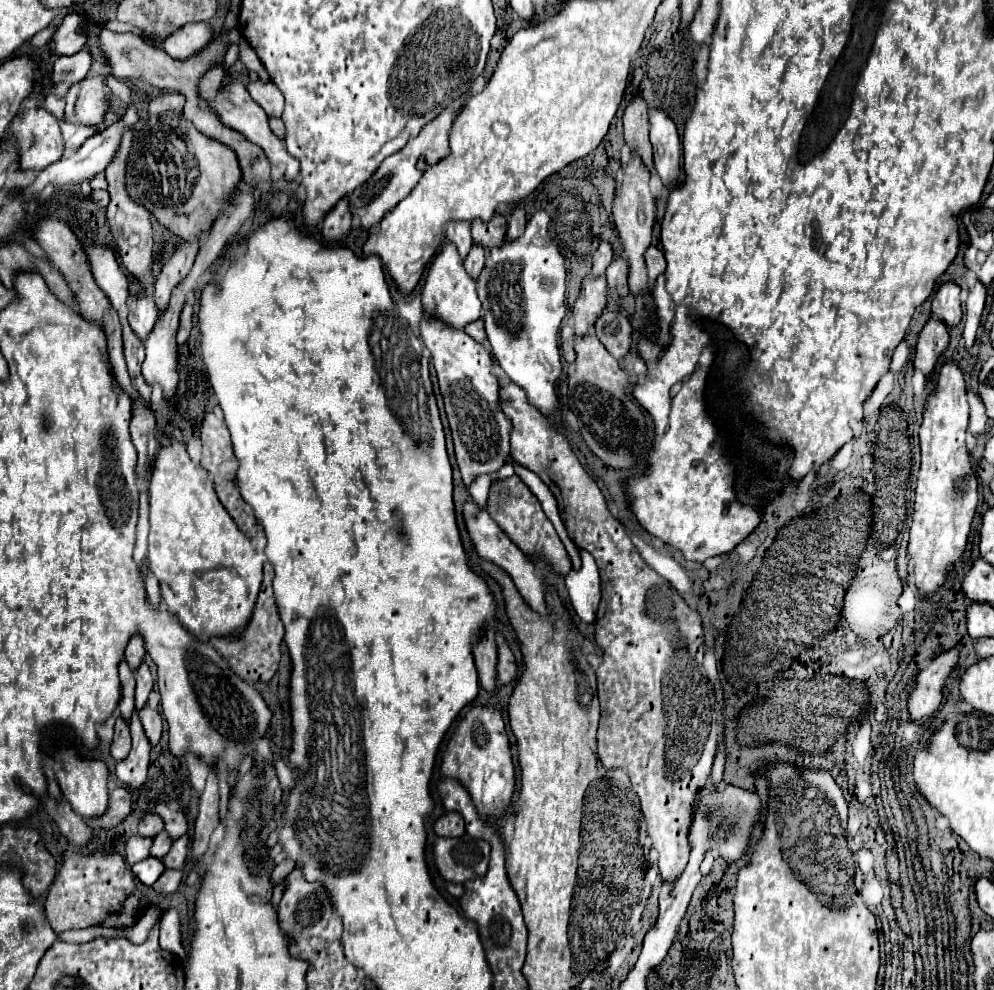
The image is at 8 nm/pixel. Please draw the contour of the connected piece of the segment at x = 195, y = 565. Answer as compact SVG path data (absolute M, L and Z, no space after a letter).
M170 440L152 460L150 470L150 570L160 582L162 600L182 626L208 642L212 634L232 634L248 622L262 582L264 556L238 530L220 504L206 470L198 468L182 442Z

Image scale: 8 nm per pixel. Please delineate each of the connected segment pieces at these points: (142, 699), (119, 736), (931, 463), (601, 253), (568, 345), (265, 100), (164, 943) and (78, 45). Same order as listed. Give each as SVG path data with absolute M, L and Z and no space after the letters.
M142 662L140 668L136 670L136 710L142 710L146 706L152 686L154 686L154 678L148 670L148 664Z
M118 718L116 726L114 726L114 740L112 740L112 746L110 746L112 758L116 762L124 760L128 756L128 752L130 752L130 744L132 744L132 740L130 740L128 724L122 718Z
M944 362L940 366L934 392L926 396L922 426L918 430L922 466L916 482L908 544L908 556L914 560L914 584L924 594L936 592L946 580L950 564L962 558L978 504L978 480L966 448L968 412L970 406L966 400L966 382L962 370L956 362Z
M602 240L600 246L598 246L598 250L596 250L596 254L594 254L594 258L592 258L592 274L594 276L602 276L606 272L608 264L612 262L612 258L614 258L612 246Z
M564 326L560 330L560 346L566 362L574 362L574 330L570 326Z
M260 80L256 82L248 82L246 90L250 92L252 100L264 108L264 112L268 116L282 116L282 108L284 108L284 96L276 90L276 86L272 86L272 82L264 84Z
M168 910L160 920L159 944L162 950L186 956L182 942L180 942L180 920L176 910Z
M70 12L64 16L62 24L54 30L54 54L56 56L66 56L66 54L76 54L82 50L82 46L86 44L86 22L88 18L84 18L78 12Z

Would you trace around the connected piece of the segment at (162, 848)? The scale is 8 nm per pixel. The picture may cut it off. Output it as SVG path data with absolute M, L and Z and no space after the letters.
M164 832L156 834L152 840L154 840L154 842L152 842L152 848L150 848L150 856L154 856L154 858L164 858L164 854L168 854L168 850L170 850L170 846L172 846L172 840L170 840Z

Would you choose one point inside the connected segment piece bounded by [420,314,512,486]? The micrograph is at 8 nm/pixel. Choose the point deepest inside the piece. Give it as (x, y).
(481, 433)

